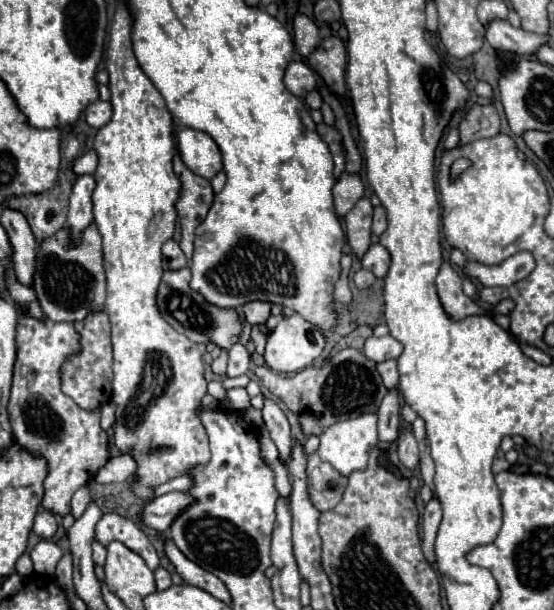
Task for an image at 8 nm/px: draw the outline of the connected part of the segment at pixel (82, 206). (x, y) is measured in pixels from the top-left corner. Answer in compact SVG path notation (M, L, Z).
M85 174L79 176L73 192L71 192L71 204L69 204L69 216L67 216L67 228L71 228L73 242L79 242L81 232L93 222L93 202L91 194L95 190L95 176Z

